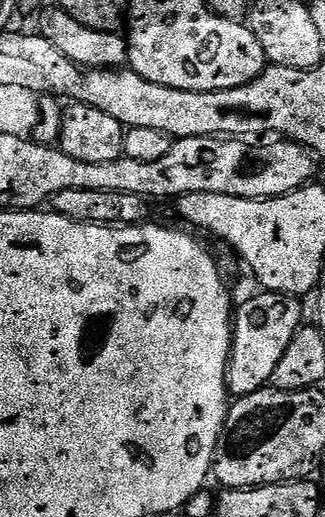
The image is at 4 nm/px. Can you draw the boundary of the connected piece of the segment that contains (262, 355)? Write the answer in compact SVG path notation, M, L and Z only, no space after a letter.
M258 291L258 296L253 296L245 305L238 307L233 321L233 351L229 358L229 394L230 397L246 396L259 391L272 381L275 374L275 366L279 366L279 358L287 354L287 346L291 346L291 340L303 327L301 320L305 312L301 309L302 301L295 296L288 296L282 292Z

